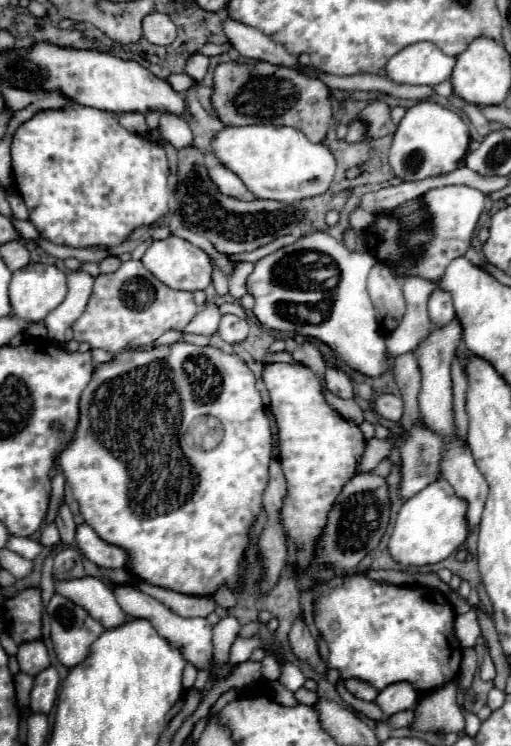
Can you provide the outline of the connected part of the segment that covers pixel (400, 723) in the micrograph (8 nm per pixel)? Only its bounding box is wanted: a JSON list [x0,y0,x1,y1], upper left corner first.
[386,710,414,728]

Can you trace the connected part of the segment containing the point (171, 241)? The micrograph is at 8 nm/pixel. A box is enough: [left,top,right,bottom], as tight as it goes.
[142,236,214,292]

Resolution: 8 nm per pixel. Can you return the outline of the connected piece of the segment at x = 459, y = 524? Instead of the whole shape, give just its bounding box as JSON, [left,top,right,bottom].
[388,478,470,566]

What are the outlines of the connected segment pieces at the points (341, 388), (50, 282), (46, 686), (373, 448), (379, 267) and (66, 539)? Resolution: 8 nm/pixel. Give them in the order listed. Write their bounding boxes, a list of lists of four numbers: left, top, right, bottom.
[[326,368,354,398],[10,264,66,322],[30,668,58,714],[356,438,394,472],[368,262,406,336],[56,504,76,546]]

